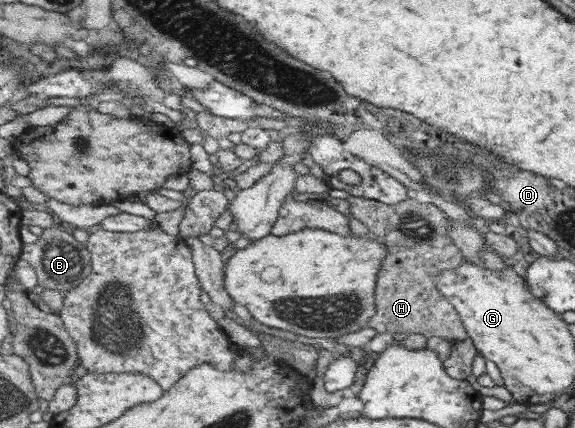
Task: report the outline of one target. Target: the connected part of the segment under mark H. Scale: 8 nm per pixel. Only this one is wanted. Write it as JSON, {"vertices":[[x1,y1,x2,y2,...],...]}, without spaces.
{"vertices":[[353,195,346,200,353,217,390,248,380,270,381,278,378,277,378,313,367,326,379,333,397,333,399,337,410,333,422,334,426,338,445,338,451,343,468,339,470,336,460,313,447,301,447,297,441,295,437,286,439,272,445,268,458,268,465,260,462,250,449,236,449,220,445,213,433,203,417,202,413,198,395,205]]}

